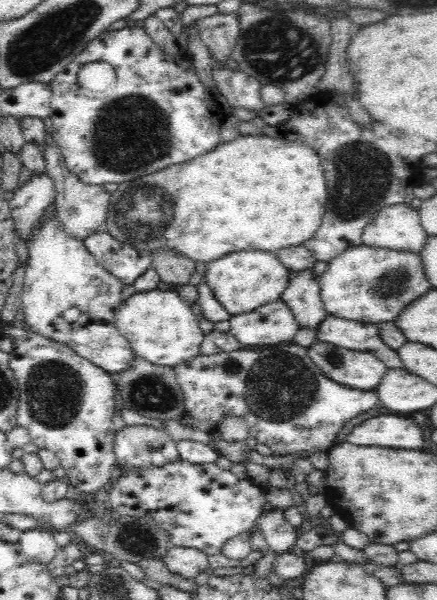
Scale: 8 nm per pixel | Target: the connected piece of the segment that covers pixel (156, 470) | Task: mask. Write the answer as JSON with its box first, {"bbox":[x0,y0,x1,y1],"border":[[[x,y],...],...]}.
{"bbox":[109,460,269,570],"border":[[[177,460],[161,467],[130,469],[129,472],[116,474],[115,487],[110,489],[109,497],[112,509],[121,515],[143,515],[154,519],[161,528],[169,532],[172,545],[183,548],[199,549],[207,554],[209,565],[214,570],[217,567],[249,567],[254,565],[269,553],[269,544],[263,535],[253,531],[251,535],[251,551],[246,558],[240,560],[229,559],[222,554],[222,547],[227,540],[240,534],[251,532],[255,528],[255,519],[263,513],[265,495],[263,486],[255,486],[248,479],[238,479],[229,470],[223,470],[216,464],[194,464],[185,460]]]}

